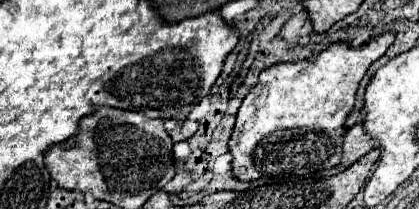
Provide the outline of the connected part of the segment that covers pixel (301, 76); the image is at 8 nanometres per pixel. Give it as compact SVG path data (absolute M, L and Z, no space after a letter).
M384 32L370 42L352 48L348 44L336 42L328 46L324 52L310 56L306 60L298 62L280 62L270 68L266 68L260 74L260 82L256 84L256 90L250 90L244 98L236 126L230 138L230 152L234 156L232 160L232 172L238 180L250 182L258 178L272 178L272 176L304 176L310 172L318 172L324 168L334 168L342 160L342 144L346 136L346 118L354 108L356 102L356 90L360 86L360 80L364 78L366 70L372 62L376 62L394 42L396 32Z

